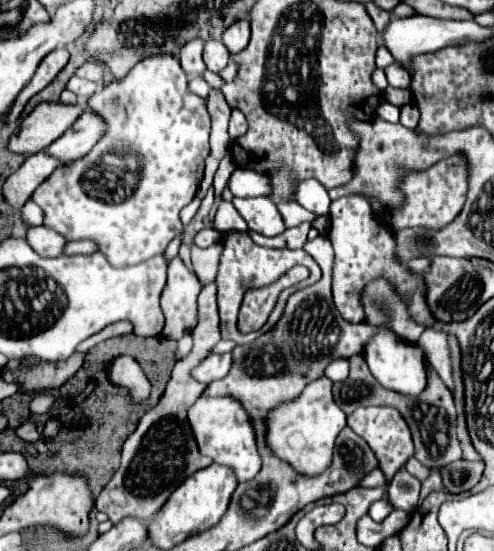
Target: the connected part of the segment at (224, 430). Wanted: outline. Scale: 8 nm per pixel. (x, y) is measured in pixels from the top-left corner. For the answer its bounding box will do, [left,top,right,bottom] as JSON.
[188,397,260,483]

